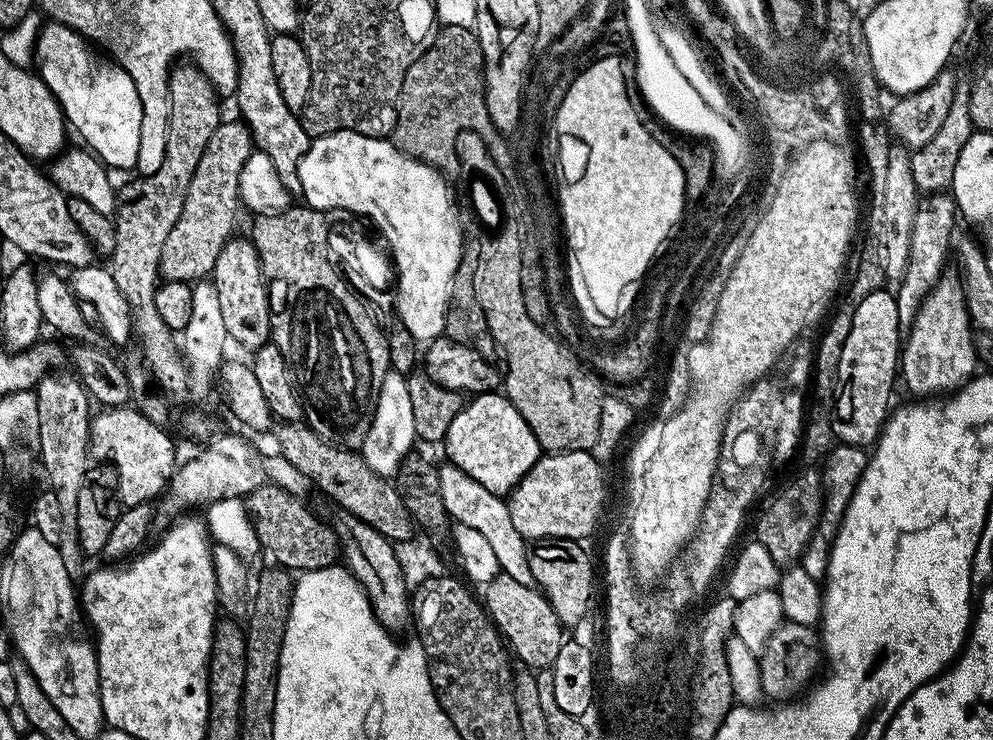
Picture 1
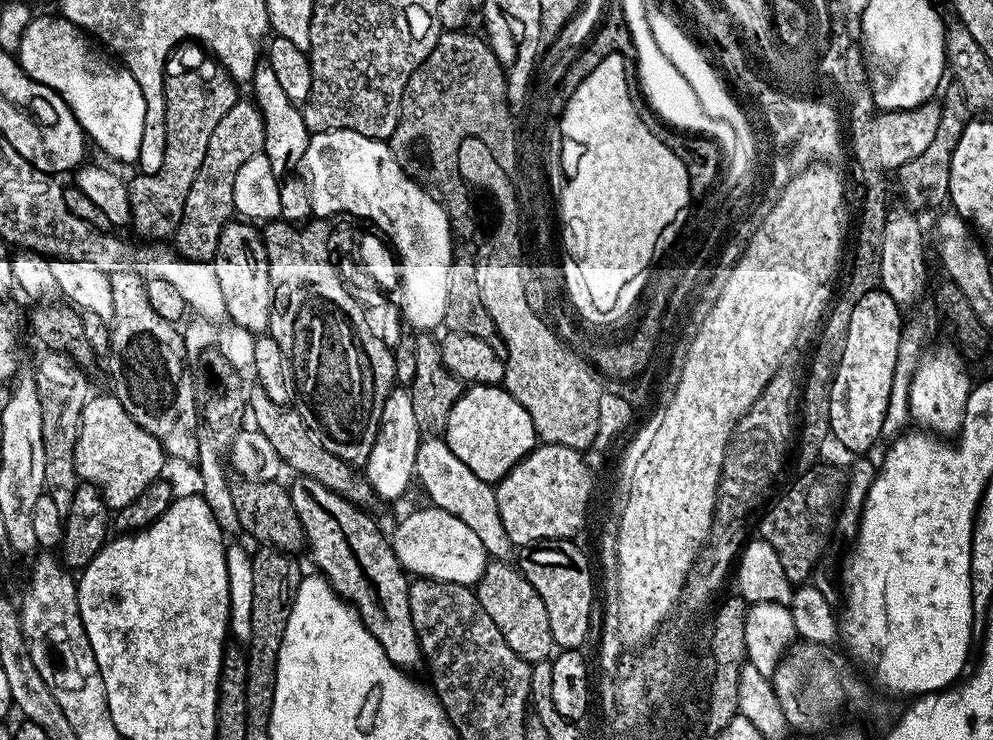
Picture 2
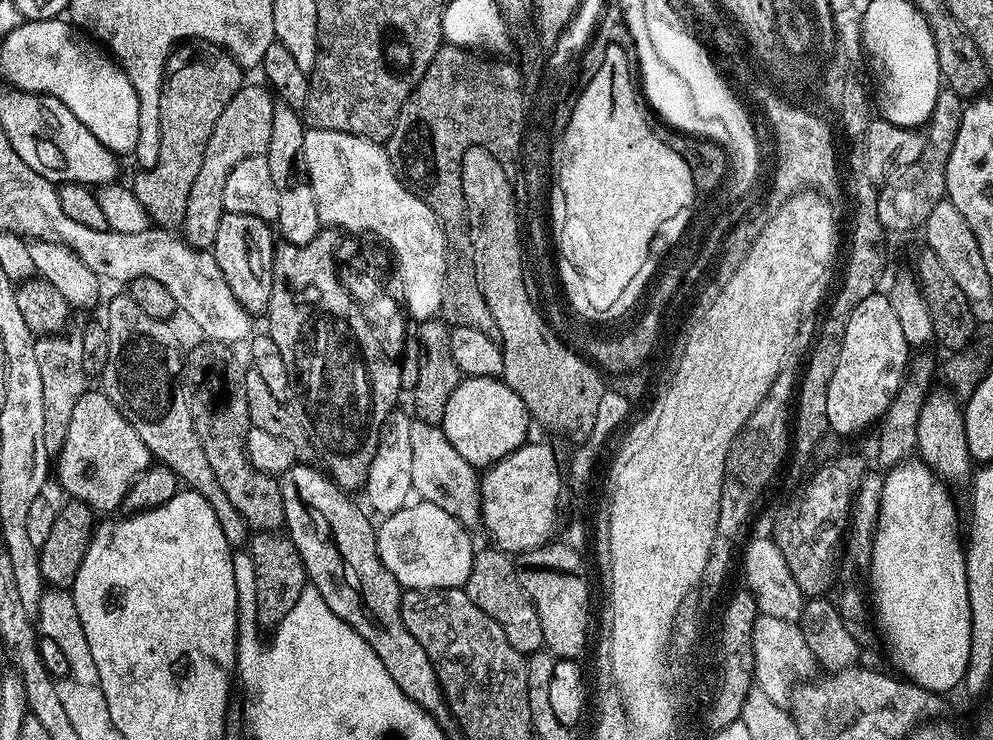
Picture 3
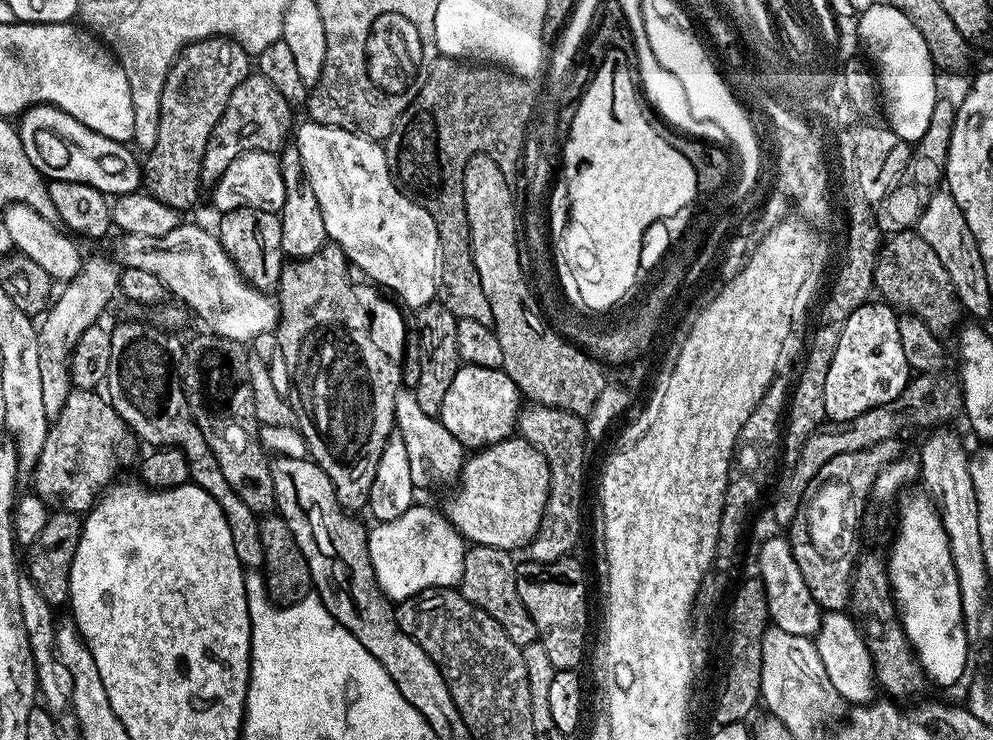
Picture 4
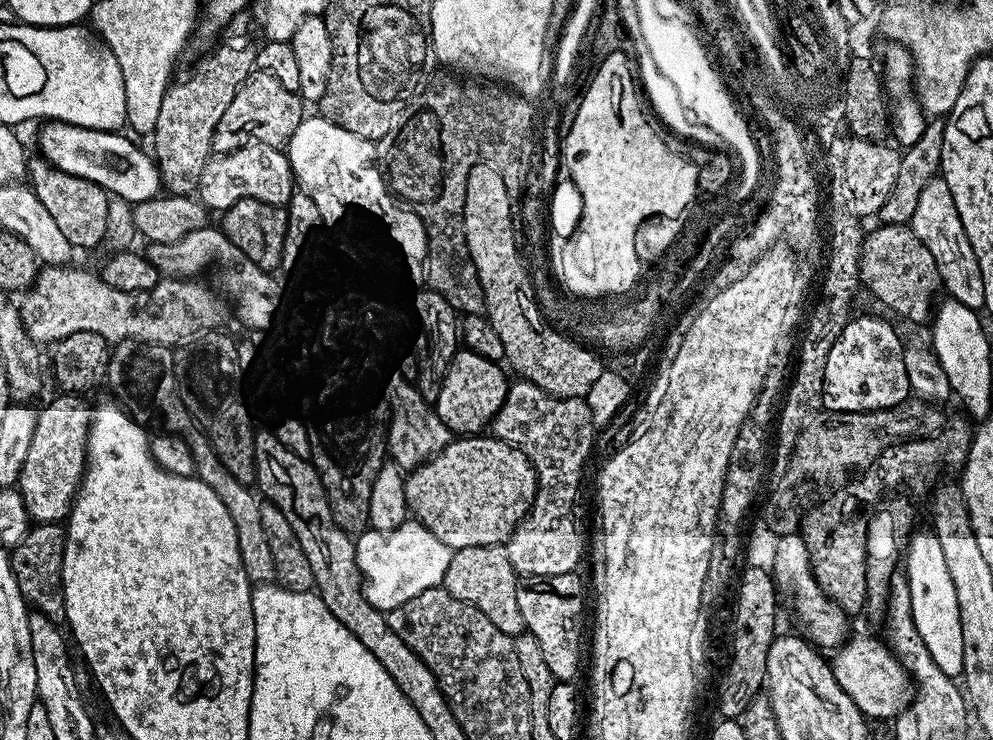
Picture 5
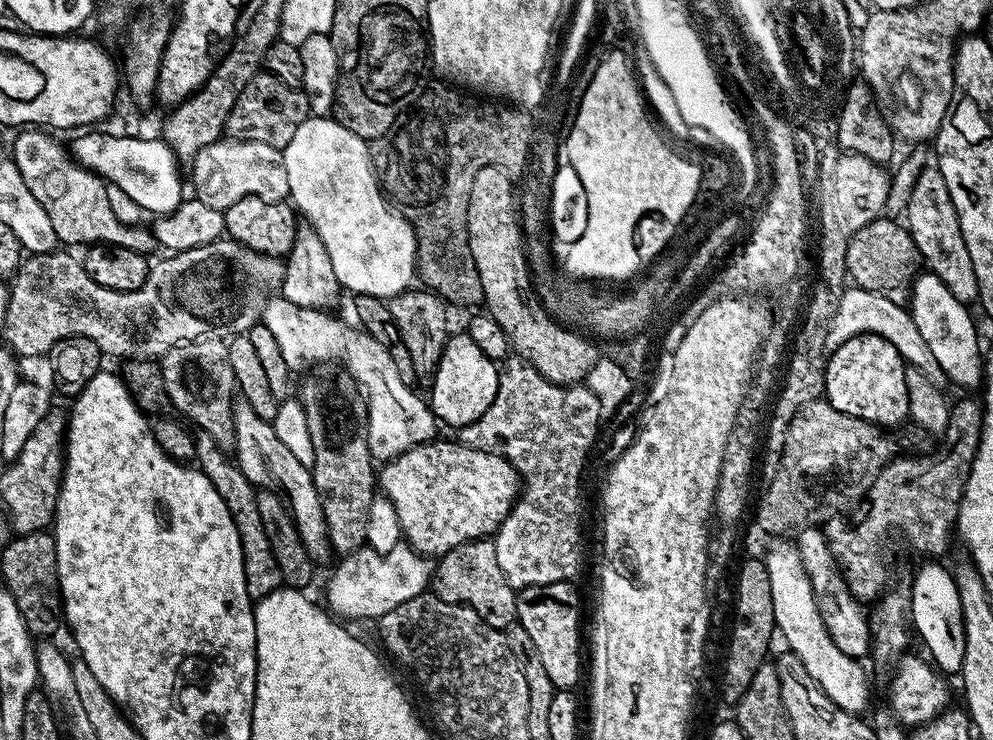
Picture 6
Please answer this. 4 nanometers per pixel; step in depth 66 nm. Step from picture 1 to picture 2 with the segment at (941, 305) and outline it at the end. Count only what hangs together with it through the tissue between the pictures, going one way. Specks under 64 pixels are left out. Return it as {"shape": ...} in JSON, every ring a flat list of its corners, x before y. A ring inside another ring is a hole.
{"shape":[[936,342,927,349,914,371,909,390,911,423,937,438,952,438,959,433,966,414,966,402,974,387,959,347,955,343,947,343]]}

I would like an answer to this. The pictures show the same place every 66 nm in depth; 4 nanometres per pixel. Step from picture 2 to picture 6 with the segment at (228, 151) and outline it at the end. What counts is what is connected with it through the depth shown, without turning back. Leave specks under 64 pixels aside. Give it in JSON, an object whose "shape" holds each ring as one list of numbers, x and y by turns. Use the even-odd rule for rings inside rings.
{"shape":[[261,71,244,87,238,102,234,102,224,130,231,139,262,142,283,150,309,115,308,99,303,90,286,86,286,82,278,82,269,72]]}

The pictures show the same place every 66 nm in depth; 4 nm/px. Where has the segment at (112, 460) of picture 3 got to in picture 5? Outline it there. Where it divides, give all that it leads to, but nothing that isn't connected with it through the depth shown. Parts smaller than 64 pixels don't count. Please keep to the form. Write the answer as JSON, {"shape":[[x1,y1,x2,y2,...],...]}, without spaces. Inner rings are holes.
{"shape":[[57,395,36,413,30,450,18,481,18,491,28,514,33,521,41,524,63,521,71,512,88,459,89,409,84,409,84,400,79,395]]}

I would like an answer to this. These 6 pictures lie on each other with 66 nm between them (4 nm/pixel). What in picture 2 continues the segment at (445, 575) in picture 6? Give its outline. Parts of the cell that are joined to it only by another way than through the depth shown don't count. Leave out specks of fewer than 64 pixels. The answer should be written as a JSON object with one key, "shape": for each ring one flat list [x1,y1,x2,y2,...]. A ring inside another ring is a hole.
{"shape":[[493,559,482,574,482,578,474,586,478,602,482,602,482,610,490,614,494,626,502,630,502,638,506,638,506,646,518,654,529,666,552,660,556,643,554,634,550,634,550,614,546,614,546,602,538,598,538,590,526,582,519,567,503,559]]}

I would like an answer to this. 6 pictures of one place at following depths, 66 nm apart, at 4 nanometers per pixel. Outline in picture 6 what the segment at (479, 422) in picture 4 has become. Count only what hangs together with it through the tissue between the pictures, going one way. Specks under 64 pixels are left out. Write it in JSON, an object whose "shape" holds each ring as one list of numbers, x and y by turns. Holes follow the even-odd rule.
{"shape":[[466,334,449,335,446,346,442,350,442,358,435,376,430,381,432,387,432,400,430,396,430,407,432,413,436,415,437,421,441,425,453,424,456,430,464,428,468,424,473,424,478,418,482,418,482,414,486,414,486,410,490,410,490,406,494,402,494,394,498,394,498,382,500,381,500,368,497,361,486,358,486,354,482,354,482,350,478,350,478,346,474,346,474,342]]}

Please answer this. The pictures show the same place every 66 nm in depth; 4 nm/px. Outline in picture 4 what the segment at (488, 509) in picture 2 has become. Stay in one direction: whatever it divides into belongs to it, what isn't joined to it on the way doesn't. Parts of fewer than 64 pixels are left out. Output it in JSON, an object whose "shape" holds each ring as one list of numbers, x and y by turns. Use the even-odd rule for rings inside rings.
{"shape":[[401,390,396,395,396,428,406,442,407,457,410,460,410,475,417,489,428,488,431,484,448,484,457,479,466,459,464,445,442,426,439,418,426,414,419,408,411,391]]}

